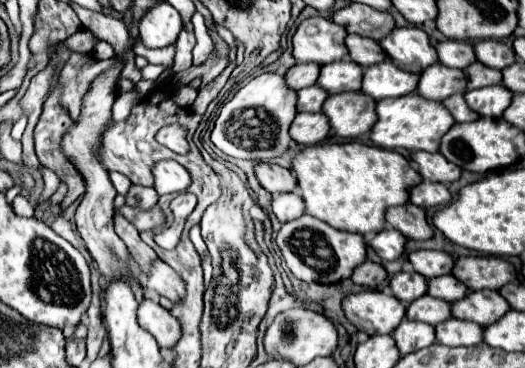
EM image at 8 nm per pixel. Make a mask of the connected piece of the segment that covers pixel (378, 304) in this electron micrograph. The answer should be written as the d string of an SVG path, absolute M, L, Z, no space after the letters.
M378 290L350 294L344 298L342 306L346 318L368 336L392 334L406 316L406 306L398 298L386 296Z

